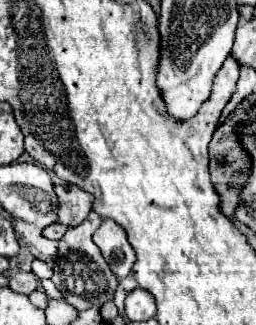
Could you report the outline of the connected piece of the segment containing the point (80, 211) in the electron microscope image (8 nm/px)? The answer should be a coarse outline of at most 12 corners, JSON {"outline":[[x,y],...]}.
{"outline":[[57,184],[59,222],[81,224],[95,198],[73,184]]}

